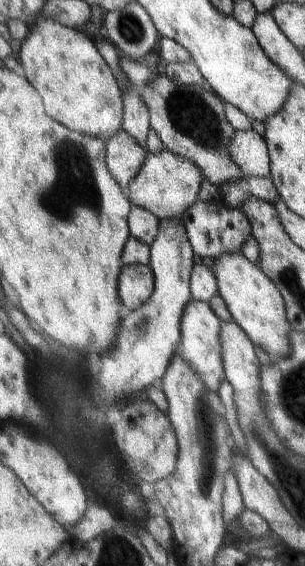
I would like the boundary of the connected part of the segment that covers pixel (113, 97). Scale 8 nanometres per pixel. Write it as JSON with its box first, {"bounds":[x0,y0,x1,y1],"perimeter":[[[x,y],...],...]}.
{"bounds":[19,17,122,141],"perimeter":[[[38,17],[29,28],[29,35],[26,35],[19,45],[20,64],[24,69],[22,76],[41,96],[47,115],[70,130],[90,135],[90,137],[97,137],[103,141],[106,141],[116,131],[121,130],[122,91],[111,69],[95,47],[95,41],[76,28],[64,26],[53,18]]]}

